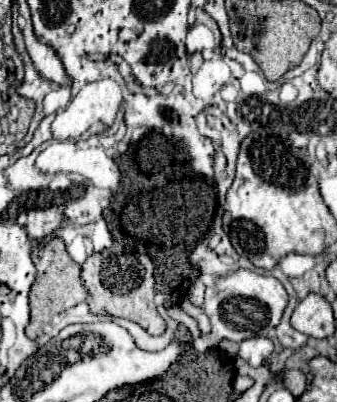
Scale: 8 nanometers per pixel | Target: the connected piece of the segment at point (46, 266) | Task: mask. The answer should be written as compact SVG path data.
M53 237L51 241L47 243L39 243L33 247L33 263L37 267L37 277L31 285L31 291L29 291L29 307L31 307L31 321L25 329L27 337L31 339L37 339L41 335L41 325L49 323L53 315L65 311L67 307L73 307L81 301L85 301L85 287L79 279L79 273L81 273L81 267L69 257L67 249L65 249L65 243L61 237Z

